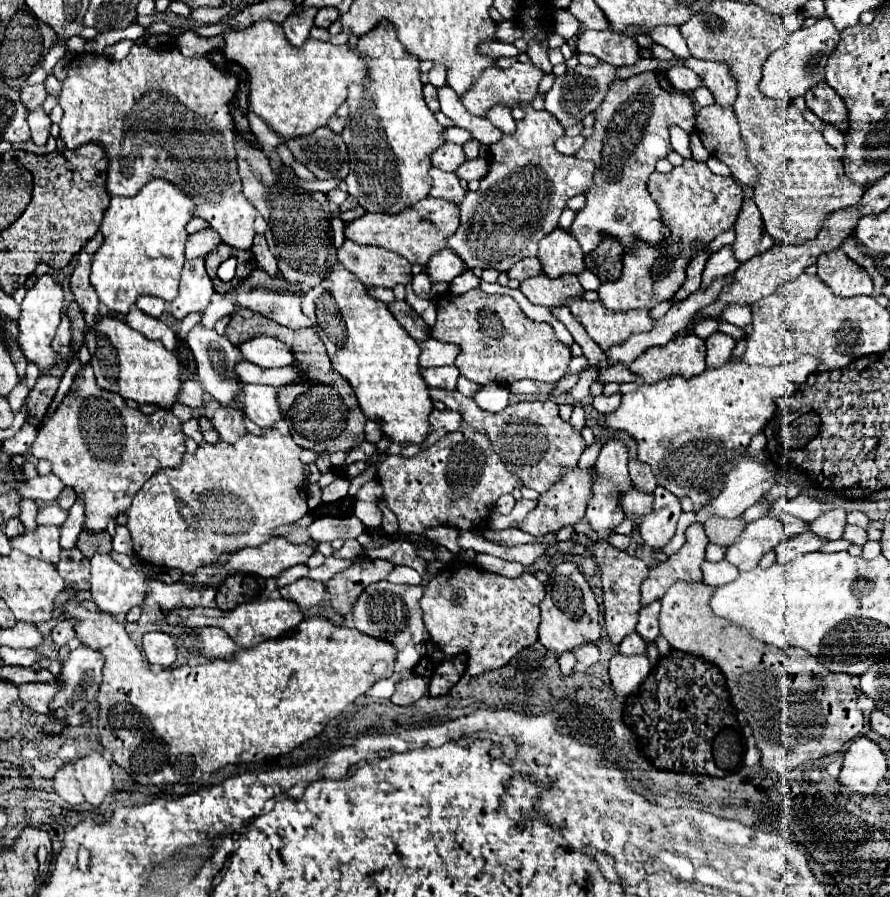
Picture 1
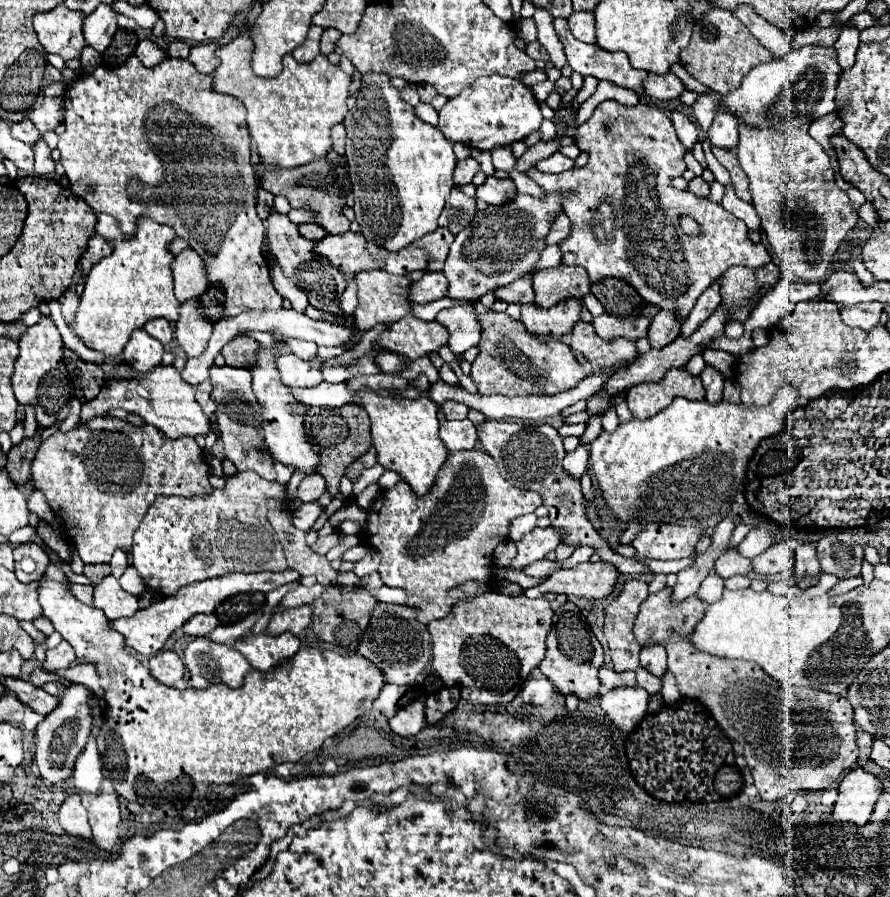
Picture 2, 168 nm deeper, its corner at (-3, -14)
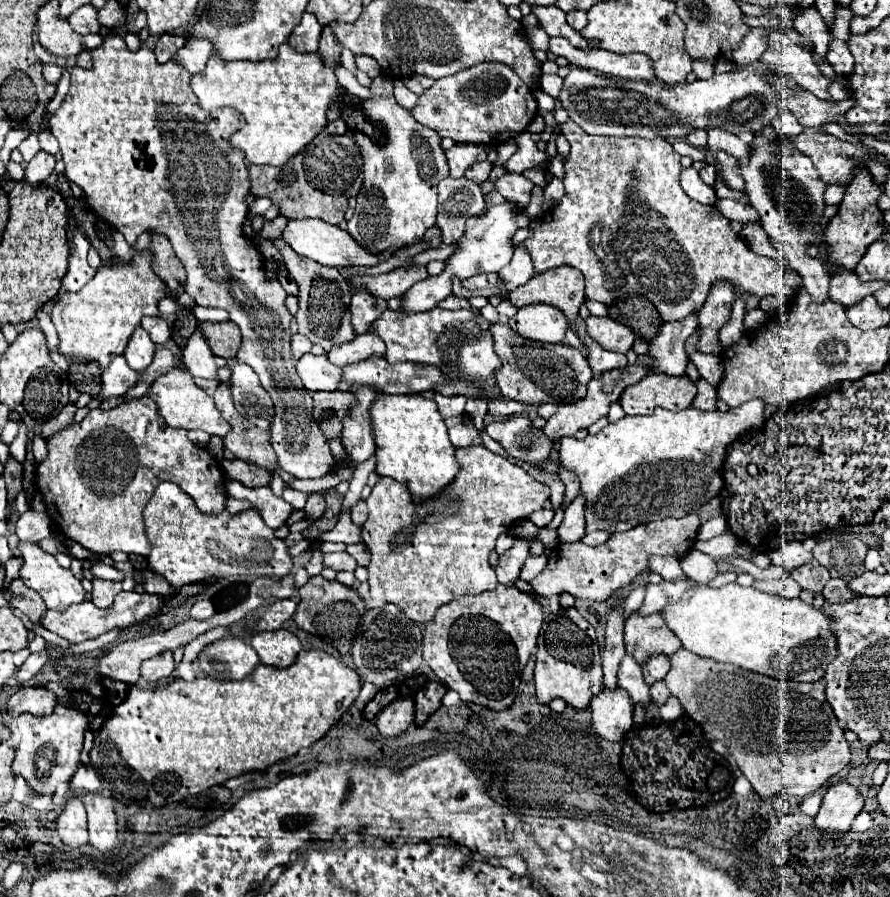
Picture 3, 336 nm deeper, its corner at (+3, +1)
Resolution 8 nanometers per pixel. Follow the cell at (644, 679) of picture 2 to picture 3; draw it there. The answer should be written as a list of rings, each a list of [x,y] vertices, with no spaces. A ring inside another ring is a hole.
[[[661,679],[659,683],[653,683],[653,685],[651,685],[651,697],[653,697],[653,701],[655,701],[657,705],[665,703],[665,699],[669,697],[669,689],[667,689],[667,685],[665,685],[663,679]]]

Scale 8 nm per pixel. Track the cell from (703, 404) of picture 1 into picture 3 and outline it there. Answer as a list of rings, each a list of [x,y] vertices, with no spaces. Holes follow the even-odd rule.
[[[751,399],[741,407],[729,411],[701,411],[693,405],[683,411],[667,411],[657,407],[653,415],[625,415],[623,419],[609,423],[597,435],[585,439],[565,437],[559,447],[559,463],[577,473],[581,493],[587,497],[585,533],[607,529],[611,533],[633,529],[641,523],[649,523],[665,517],[683,517],[699,511],[723,489],[723,465],[727,447],[745,431],[761,427],[765,423],[765,401]]]

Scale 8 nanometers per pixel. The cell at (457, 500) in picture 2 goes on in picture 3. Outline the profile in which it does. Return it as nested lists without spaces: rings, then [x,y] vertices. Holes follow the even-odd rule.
[[[469,445],[455,449],[459,461],[457,477],[429,501],[415,503],[411,491],[391,477],[381,477],[371,495],[365,499],[369,517],[361,527],[363,543],[371,551],[369,571],[369,601],[367,609],[385,605],[387,601],[401,605],[403,613],[415,623],[427,623],[433,619],[437,607],[449,603],[461,595],[477,595],[497,585],[495,569],[489,565],[489,553],[501,533],[509,531],[517,519],[527,519],[533,511],[541,509],[549,499],[549,487],[533,479],[525,469],[513,465],[501,455],[495,455],[485,445]]]

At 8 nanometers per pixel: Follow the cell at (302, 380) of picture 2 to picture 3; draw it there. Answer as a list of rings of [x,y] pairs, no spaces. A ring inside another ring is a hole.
[[[305,353],[301,359],[297,359],[295,367],[305,389],[309,391],[335,391],[339,387],[341,369],[331,365],[325,355],[317,357],[313,353]]]

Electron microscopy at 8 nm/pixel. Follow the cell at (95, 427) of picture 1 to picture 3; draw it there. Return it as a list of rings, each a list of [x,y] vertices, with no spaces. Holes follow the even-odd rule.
[[[149,397],[131,399],[109,411],[91,409],[81,423],[73,423],[71,427],[49,435],[47,457],[37,463],[37,487],[45,499],[49,517],[67,537],[93,553],[105,555],[111,551],[149,555],[149,541],[145,541],[141,511],[161,481],[177,483],[189,497],[195,499],[203,513],[213,513],[221,511],[227,501],[223,477],[225,473],[205,447],[193,445],[185,429],[169,429],[169,425],[161,421],[161,415]]]

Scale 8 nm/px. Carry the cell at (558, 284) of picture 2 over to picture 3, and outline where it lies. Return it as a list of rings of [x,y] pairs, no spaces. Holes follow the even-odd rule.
[[[569,265],[537,273],[525,285],[511,291],[509,301],[515,307],[525,307],[531,303],[557,305],[567,315],[569,325],[573,325],[579,313],[579,305],[585,301],[583,273]]]

